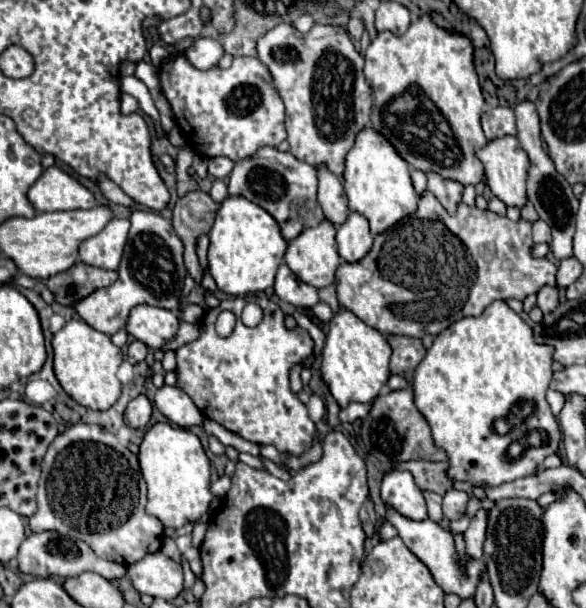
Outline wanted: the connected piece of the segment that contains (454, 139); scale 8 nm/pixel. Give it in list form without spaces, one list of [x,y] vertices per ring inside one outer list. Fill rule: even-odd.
[[[422,16],[414,20],[402,36],[380,32],[364,56],[364,76],[374,96],[372,128],[380,132],[414,170],[436,172],[462,186],[476,186],[486,180],[484,166],[476,158],[476,150],[488,142],[480,126],[486,104],[472,52],[472,42],[466,36],[448,34],[438,28],[430,16]],[[438,110],[450,128],[438,128]]]

